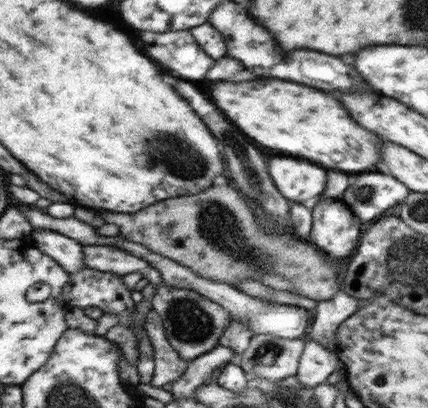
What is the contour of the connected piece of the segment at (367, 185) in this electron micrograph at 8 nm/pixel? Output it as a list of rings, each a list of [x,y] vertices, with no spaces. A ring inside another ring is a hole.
[[[363,173],[351,177],[347,189],[339,197],[348,209],[361,221],[381,217],[383,211],[402,203],[409,195],[409,188],[390,175]]]

